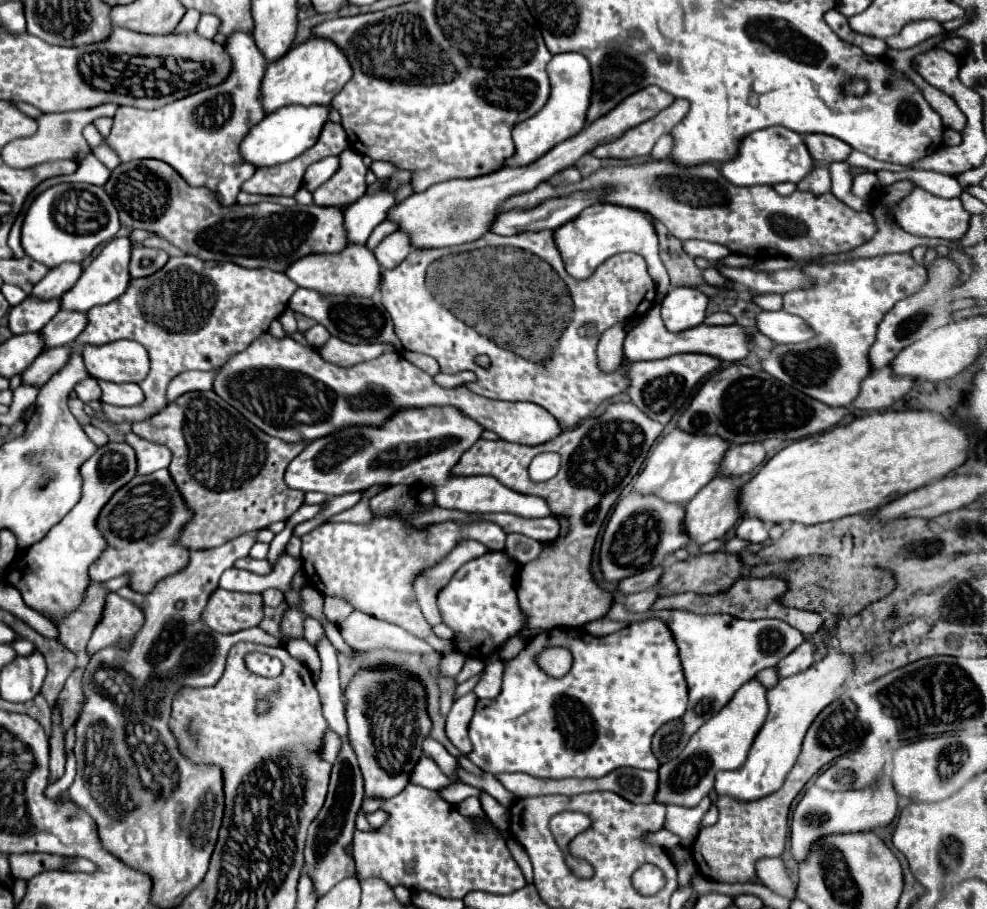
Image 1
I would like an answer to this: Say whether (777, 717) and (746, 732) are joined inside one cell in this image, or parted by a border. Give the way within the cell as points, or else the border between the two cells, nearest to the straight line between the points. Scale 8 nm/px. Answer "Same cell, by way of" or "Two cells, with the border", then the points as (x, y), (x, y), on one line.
Two cells, with the border (714, 789), (715, 777), (719, 771), (739, 770), (746, 763), (748, 752), (760, 728), (764, 725), (769, 712), (767, 689)

